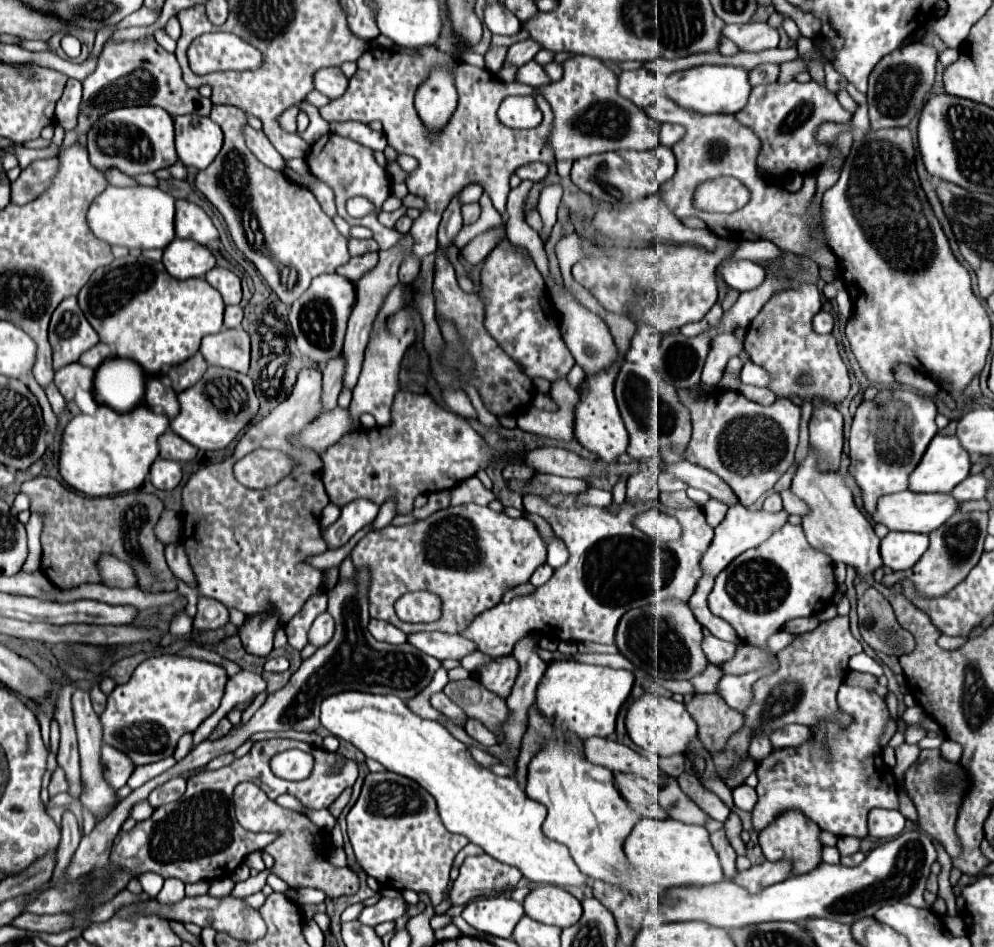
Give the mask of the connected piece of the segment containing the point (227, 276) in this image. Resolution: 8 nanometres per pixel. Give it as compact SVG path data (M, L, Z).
M214 267L212 271L206 273L206 281L220 291L222 299L226 305L238 305L242 299L242 289L240 289L240 277L232 273L230 269L224 267Z

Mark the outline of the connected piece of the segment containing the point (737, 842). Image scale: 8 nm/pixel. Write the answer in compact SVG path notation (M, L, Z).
M730 813L730 817L726 819L724 823L724 829L726 829L726 837L730 841L730 845L734 847L734 851L738 855L746 855L746 845L744 841L740 839L740 833L742 833L742 823L740 823L740 817L736 813Z

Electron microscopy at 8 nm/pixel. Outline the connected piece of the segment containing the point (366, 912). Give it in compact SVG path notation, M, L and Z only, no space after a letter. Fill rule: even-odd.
M382 897L376 905L364 907L362 913L358 915L358 921L362 925L376 927L378 923L384 923L384 921L396 921L398 917L404 915L404 911L406 911L406 903L402 899L386 899L386 897Z

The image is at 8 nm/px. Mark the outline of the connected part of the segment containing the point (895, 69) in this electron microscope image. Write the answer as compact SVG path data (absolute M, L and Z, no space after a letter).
M910 43L888 53L870 73L868 79L868 109L872 129L906 127L924 107L936 75L938 51L924 43Z

